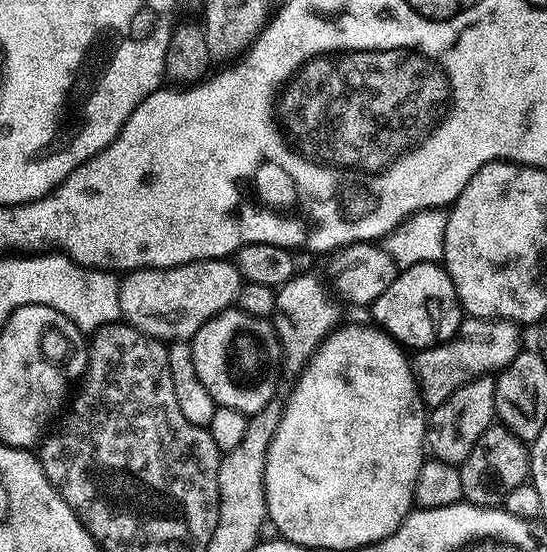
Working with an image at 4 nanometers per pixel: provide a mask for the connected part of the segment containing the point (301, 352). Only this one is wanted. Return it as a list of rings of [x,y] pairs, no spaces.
[[[297,273],[290,281],[275,291],[273,322],[279,338],[281,363],[284,368],[302,369],[311,360],[312,353],[335,330],[340,319],[334,302],[336,303],[336,300],[328,293],[324,282],[322,285],[315,275]]]

